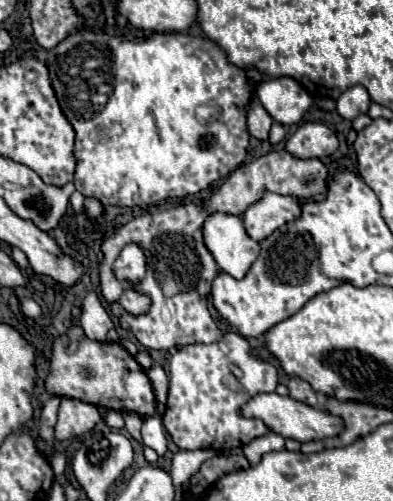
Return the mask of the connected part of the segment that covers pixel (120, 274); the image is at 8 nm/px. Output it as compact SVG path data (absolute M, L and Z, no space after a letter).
M128 244L114 262L114 274L118 280L138 282L144 276L144 252L136 244Z

